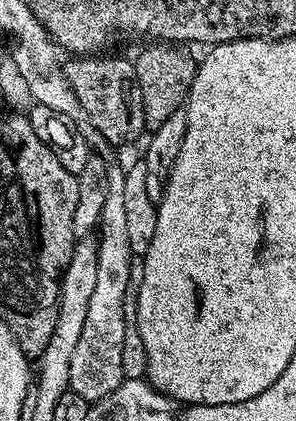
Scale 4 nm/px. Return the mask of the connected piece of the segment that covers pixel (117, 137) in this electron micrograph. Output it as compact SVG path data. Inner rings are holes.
M80 55L64 65L64 74L71 83L82 111L110 146L124 145L145 132L142 111L142 87L138 83L136 66L124 57L100 57L104 55Z

